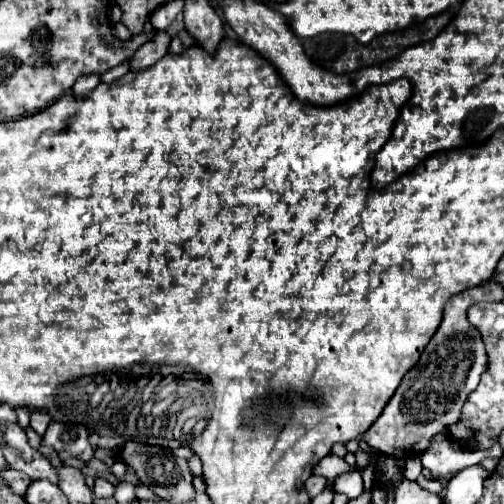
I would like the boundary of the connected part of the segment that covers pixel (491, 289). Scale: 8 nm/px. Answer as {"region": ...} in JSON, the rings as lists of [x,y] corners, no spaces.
{"region":[[[485,284],[457,294],[445,304],[443,322],[435,332],[435,336],[431,338],[431,342],[427,344],[425,352],[421,354],[421,360],[411,372],[405,374],[397,392],[385,406],[383,414],[367,430],[365,440],[371,448],[397,460],[403,460],[403,450],[405,454],[421,454],[435,434],[447,432],[447,424],[455,424],[463,400],[467,400],[469,392],[477,388],[481,374],[487,370],[487,356],[483,352],[483,342],[479,340],[475,328],[471,328],[471,324],[467,322],[467,308],[479,300],[501,300],[501,298],[503,298],[501,286]]]}

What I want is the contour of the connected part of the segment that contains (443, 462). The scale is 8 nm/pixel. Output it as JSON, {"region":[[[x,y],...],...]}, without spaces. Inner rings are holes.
{"region":[[[443,440],[443,442],[427,448],[421,454],[421,462],[431,472],[433,478],[443,478],[447,474],[457,474],[463,468],[479,464],[487,456],[499,458],[501,454],[503,454],[503,448],[499,444],[495,444],[495,448],[491,448],[491,452],[467,452],[467,450],[459,448],[459,444],[455,444],[453,440]]]}

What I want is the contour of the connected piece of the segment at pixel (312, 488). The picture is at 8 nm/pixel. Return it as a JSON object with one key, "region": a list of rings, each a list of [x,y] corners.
{"region":[[[311,476],[307,482],[305,482],[305,492],[311,496],[311,498],[315,498],[317,494],[321,494],[323,492],[323,486],[325,486],[325,478],[319,478],[319,476]]]}

